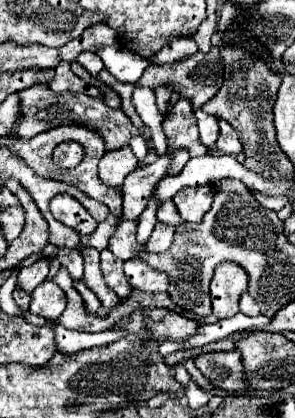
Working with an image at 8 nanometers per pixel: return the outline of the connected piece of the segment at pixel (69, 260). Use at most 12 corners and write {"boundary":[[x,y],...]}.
{"boundary":[[59,249],[61,265],[73,281],[83,281],[83,257],[77,249]]}

